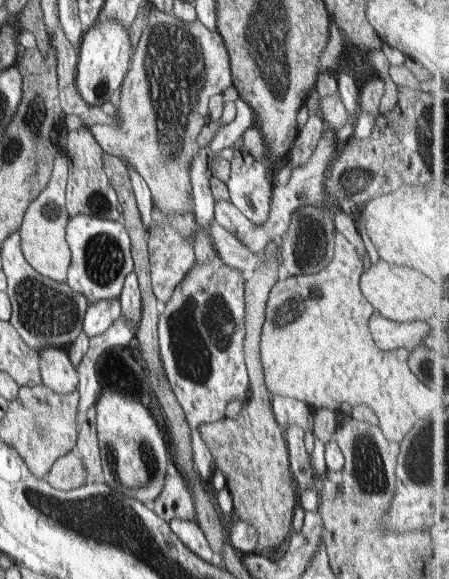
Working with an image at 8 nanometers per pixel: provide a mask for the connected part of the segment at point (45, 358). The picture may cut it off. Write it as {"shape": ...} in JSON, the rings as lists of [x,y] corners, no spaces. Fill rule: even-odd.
{"shape":[[[47,347],[37,352],[42,384],[55,393],[70,393],[78,388],[78,372],[65,351]]]}

